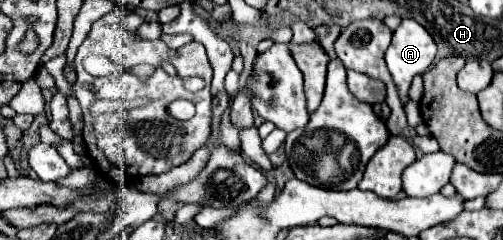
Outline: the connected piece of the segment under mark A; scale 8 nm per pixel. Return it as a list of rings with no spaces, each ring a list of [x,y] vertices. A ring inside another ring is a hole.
[[[402,19],[386,51],[386,65],[398,85],[402,103],[408,101],[408,87],[414,75],[422,75],[432,65],[434,57],[436,47],[430,33],[414,19]]]

